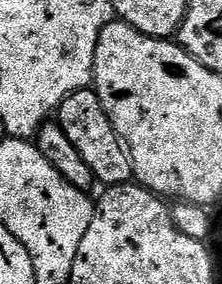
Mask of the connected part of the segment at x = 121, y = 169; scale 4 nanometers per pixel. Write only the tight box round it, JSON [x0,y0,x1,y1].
[57,89,133,187]

